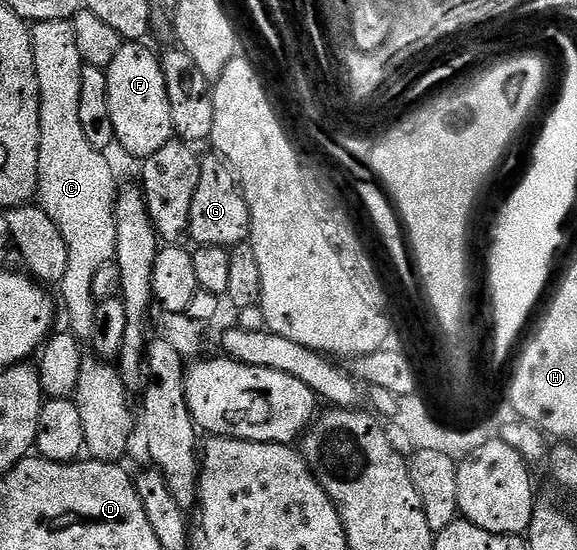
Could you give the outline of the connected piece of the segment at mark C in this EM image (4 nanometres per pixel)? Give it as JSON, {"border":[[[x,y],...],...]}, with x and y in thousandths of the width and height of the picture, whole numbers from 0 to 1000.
{"border":[[[94,35],[76,42],[61,42],[54,49],[54,80],[68,149],[68,196],[71,198],[71,256],[68,258],[68,344],[66,375],[106,416],[113,431],[113,453],[120,453],[120,475],[113,482],[113,504],[99,518],[99,536],[106,558],[116,564],[116,580],[123,585],[121,607],[139,620],[156,618],[161,605],[163,565],[168,553],[165,505],[187,484],[198,480],[203,460],[203,395],[199,393],[199,356],[203,331],[199,311],[180,276],[161,271],[140,236],[140,133],[147,120],[140,96],[133,91],[133,65],[127,45],[113,35]]]}

